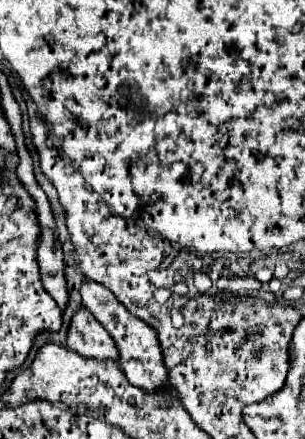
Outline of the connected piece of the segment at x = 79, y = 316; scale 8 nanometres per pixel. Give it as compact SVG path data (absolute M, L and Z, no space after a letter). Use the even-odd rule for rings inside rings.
M85 307L75 311L71 317L67 347L83 357L115 359L115 343L111 343L111 337L103 331L103 325Z

